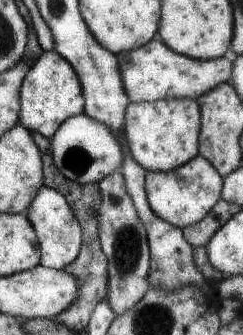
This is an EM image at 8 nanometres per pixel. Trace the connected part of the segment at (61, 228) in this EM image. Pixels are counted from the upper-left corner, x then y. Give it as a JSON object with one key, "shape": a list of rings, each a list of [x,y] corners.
{"shape":[[[44,185],[35,195],[35,199],[31,201],[31,205],[25,209],[25,214],[33,225],[39,240],[41,266],[61,270],[65,265],[69,265],[71,261],[77,259],[83,241],[83,232],[63,193]]]}

